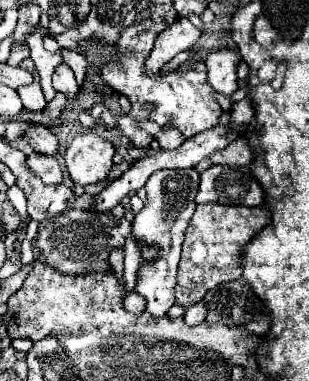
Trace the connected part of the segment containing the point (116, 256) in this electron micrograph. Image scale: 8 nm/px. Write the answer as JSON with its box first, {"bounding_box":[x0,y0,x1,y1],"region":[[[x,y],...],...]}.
{"bounding_box":[109,247,123,277],"region":[[[115,247],[109,253],[109,263],[111,263],[111,269],[113,269],[115,277],[119,277],[119,271],[123,271],[123,251],[119,247]]]}

